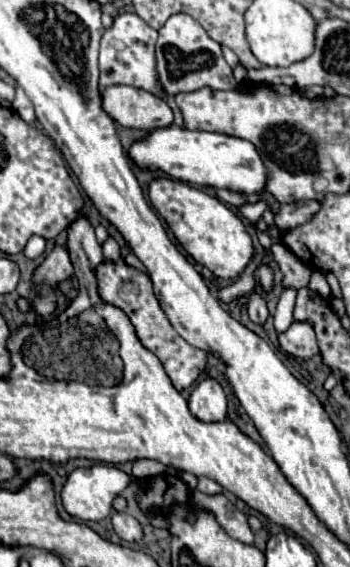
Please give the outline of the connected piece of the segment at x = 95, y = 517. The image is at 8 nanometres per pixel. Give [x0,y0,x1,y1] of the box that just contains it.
[61,465,129,521]

